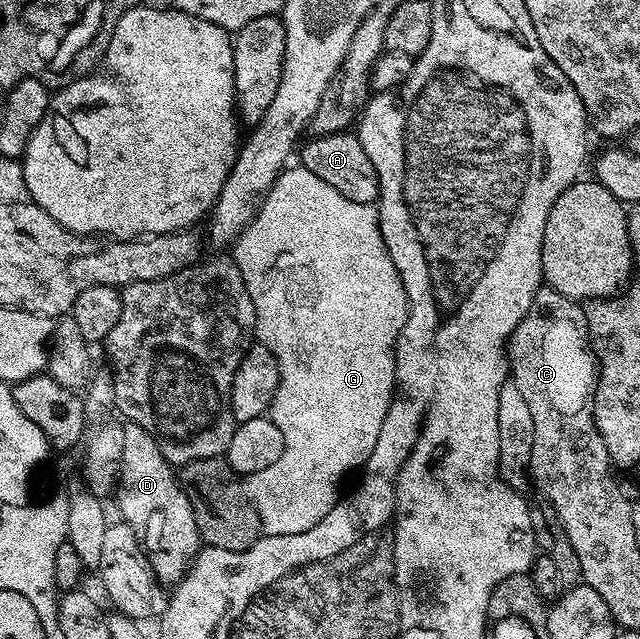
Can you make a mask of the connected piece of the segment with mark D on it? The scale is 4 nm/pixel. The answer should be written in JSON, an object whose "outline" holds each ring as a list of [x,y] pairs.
{"outline":[[[125,426],[116,498],[120,517],[143,535],[143,554],[149,557],[147,565],[156,574],[157,581],[165,588],[176,586],[203,545],[197,531],[195,506],[179,481],[178,471],[163,456],[152,434],[141,426]]]}

